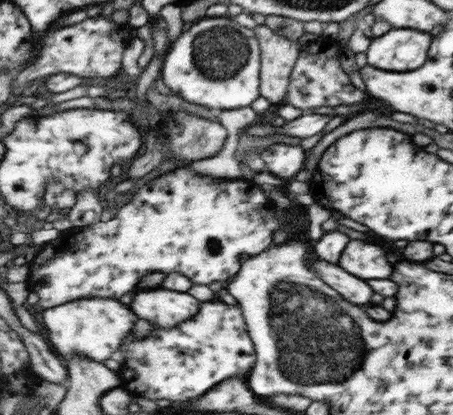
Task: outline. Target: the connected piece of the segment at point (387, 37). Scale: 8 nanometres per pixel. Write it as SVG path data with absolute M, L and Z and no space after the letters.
M392 28L370 39L364 55L370 67L384 71L412 71L427 62L432 36L424 31Z

